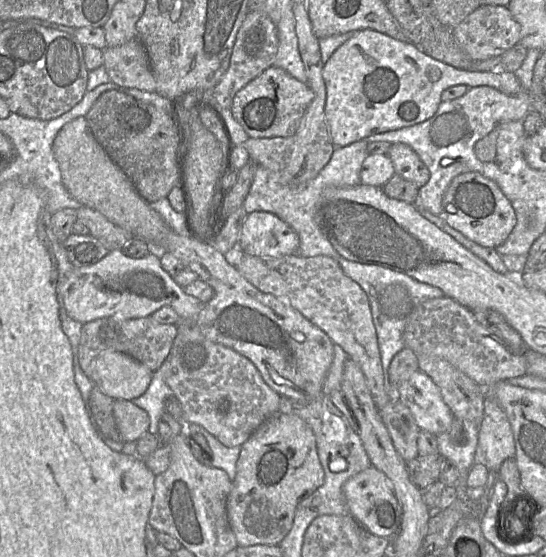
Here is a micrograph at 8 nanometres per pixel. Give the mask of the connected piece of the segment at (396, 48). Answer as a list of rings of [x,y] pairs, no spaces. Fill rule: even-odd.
[[[365,29],[343,43],[323,64],[326,87],[324,116],[335,147],[344,147],[374,134],[410,127],[431,118],[444,90],[456,86],[489,86],[507,95],[523,91],[512,72],[461,70],[438,61],[412,43]]]

